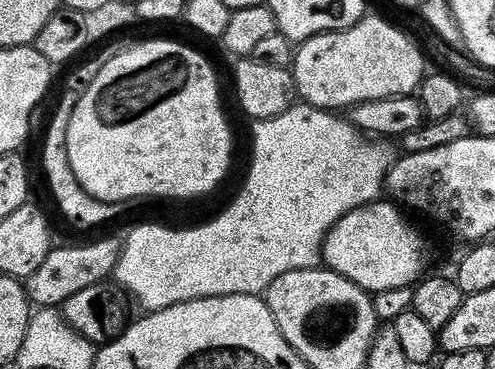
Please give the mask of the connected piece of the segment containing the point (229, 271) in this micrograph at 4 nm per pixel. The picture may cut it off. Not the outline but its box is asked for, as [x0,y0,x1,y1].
[114,102,394,313]

